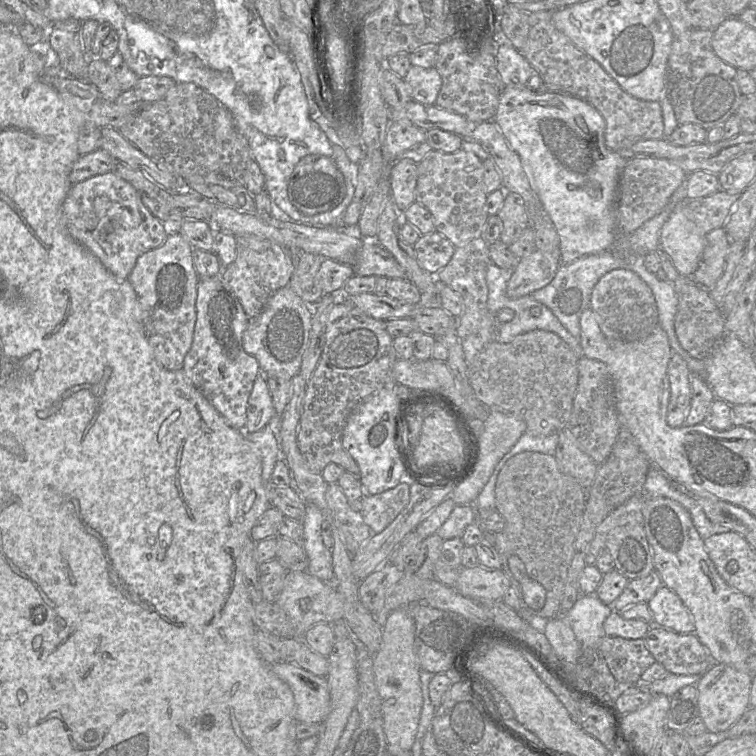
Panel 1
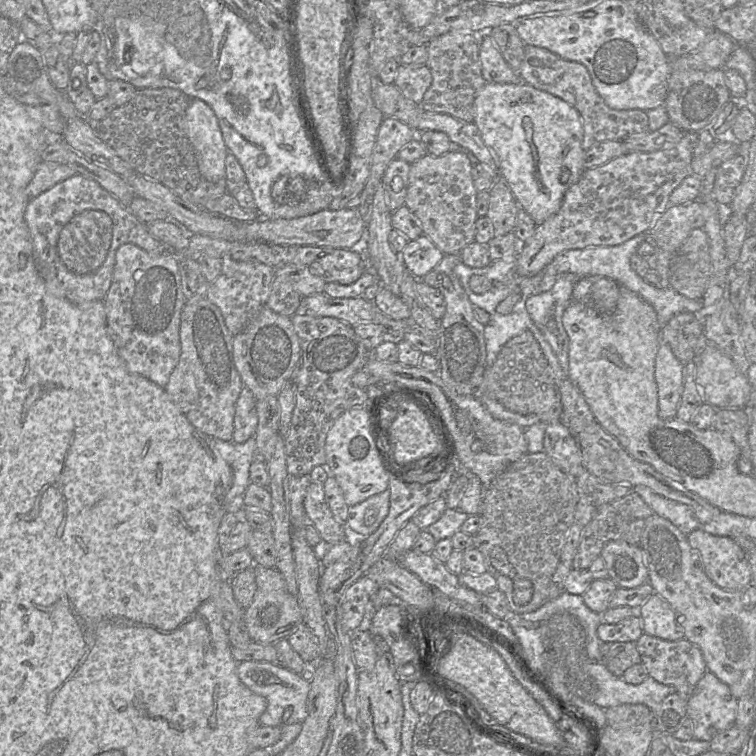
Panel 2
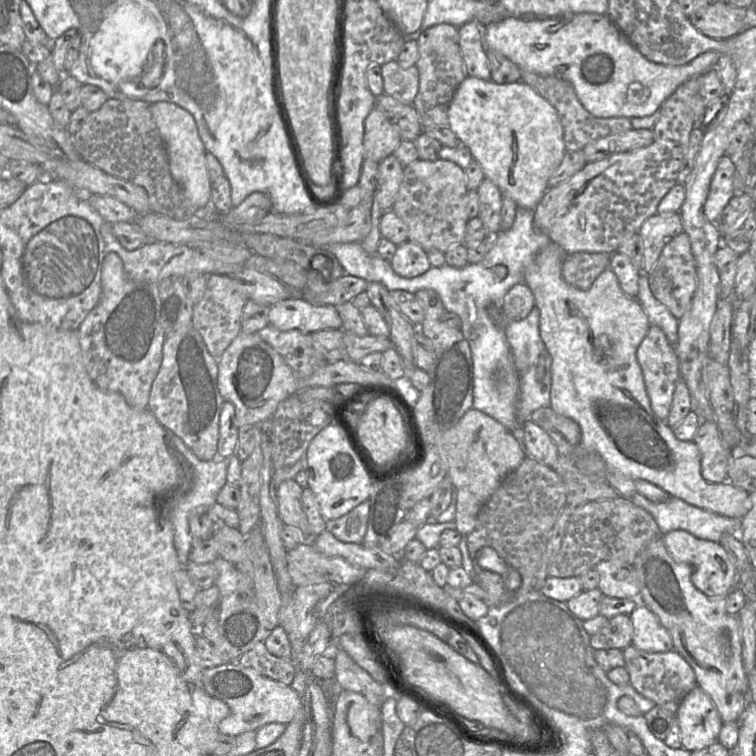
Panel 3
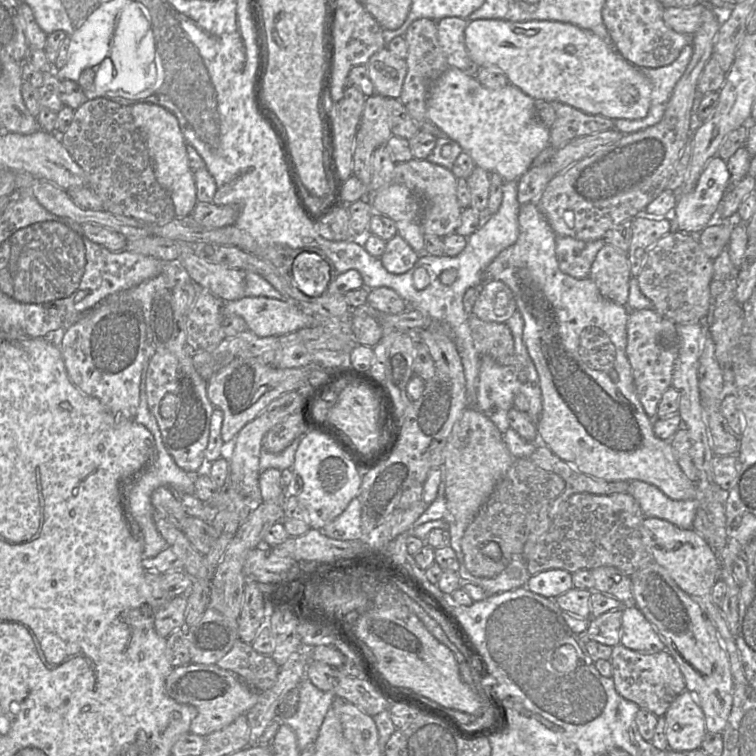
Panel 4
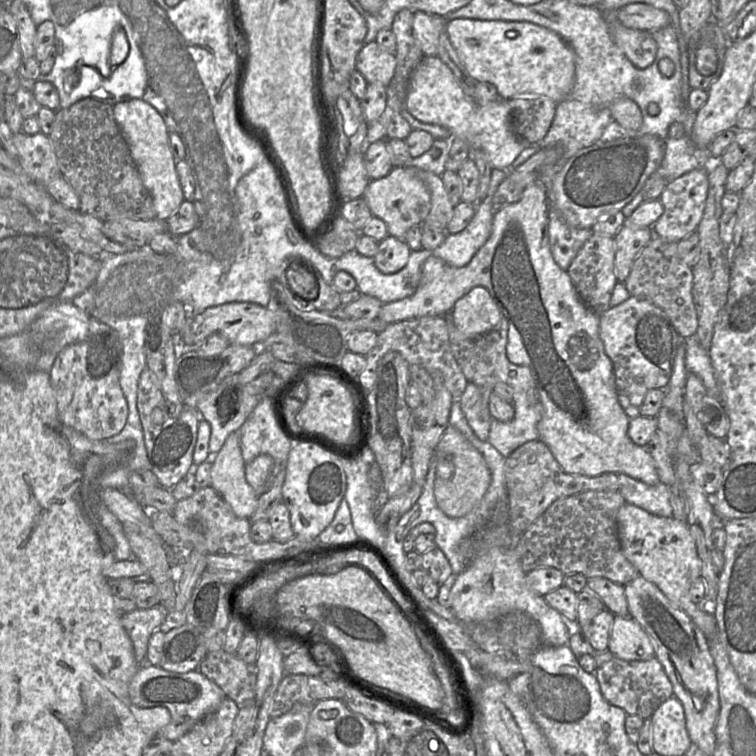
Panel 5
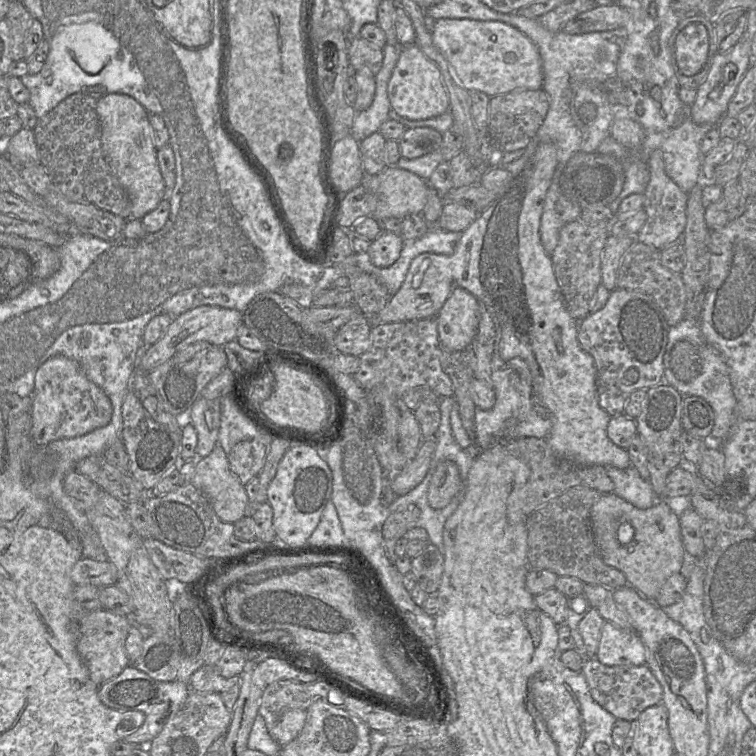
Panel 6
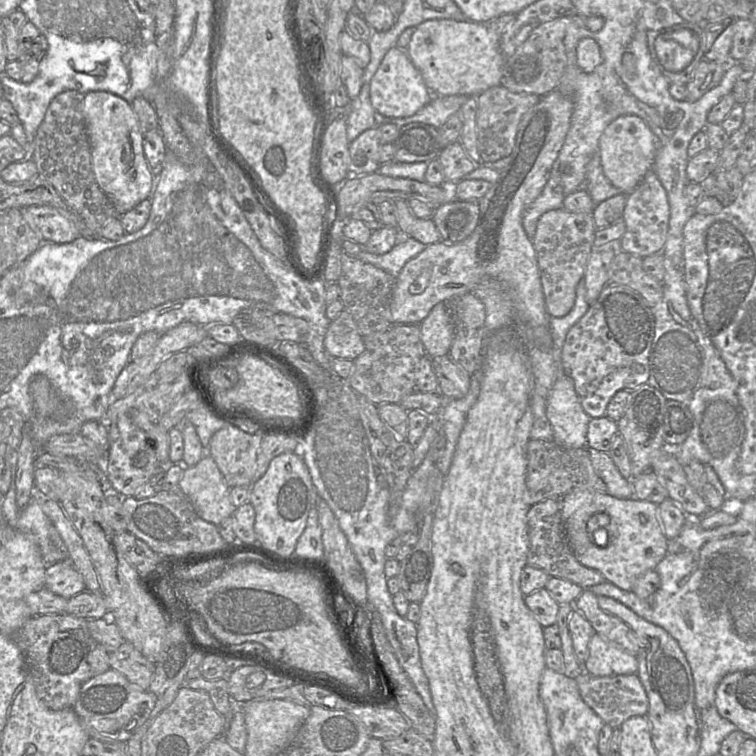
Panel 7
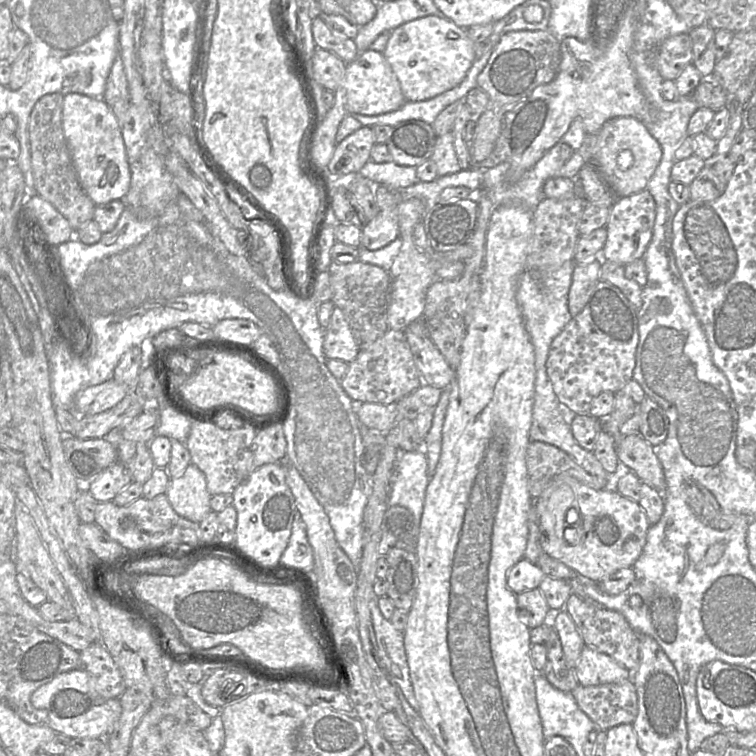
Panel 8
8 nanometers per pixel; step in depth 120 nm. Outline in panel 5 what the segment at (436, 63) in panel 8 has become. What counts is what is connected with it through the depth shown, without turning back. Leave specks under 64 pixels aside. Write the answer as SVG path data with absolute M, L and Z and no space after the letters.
M448 19L445 26L468 73L479 82L493 84L500 98L548 97L558 103L567 98L575 78L575 55L570 46L554 31L529 23L502 20Z

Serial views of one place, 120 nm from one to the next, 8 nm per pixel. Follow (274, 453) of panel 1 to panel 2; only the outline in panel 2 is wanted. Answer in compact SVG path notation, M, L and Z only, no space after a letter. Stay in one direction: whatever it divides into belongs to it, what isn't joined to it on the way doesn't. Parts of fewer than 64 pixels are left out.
M254 436L243 443L217 440L216 448L231 466L234 475L233 484L224 496L224 506L235 505L234 500L239 499L252 484L249 470L253 461L257 459L256 440Z

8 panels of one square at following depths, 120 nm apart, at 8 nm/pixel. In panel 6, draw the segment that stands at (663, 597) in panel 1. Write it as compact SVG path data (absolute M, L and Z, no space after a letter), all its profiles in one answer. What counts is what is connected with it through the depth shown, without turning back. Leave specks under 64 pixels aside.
M605 622L595 657L607 666L640 666L646 662L646 648L634 630Z

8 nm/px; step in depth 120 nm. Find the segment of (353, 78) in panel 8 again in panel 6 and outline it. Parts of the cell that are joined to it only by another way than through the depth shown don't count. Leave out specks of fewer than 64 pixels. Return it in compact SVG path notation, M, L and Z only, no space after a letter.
M402 45L387 84L391 109L409 120L425 120L450 112L449 96L440 69L415 45Z

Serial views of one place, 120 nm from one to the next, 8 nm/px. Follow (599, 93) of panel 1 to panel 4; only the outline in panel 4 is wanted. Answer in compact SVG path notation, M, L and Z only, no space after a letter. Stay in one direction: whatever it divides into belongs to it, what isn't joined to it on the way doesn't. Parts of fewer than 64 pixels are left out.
M551 102L556 118L550 128L550 143L559 149L570 141L602 131L614 129L614 120L587 114L561 102Z

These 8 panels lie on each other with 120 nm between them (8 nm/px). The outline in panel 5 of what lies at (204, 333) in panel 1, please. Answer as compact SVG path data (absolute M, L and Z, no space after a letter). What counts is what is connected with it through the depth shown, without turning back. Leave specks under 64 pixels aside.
M143 369L137 387L137 408L143 426L143 452L149 463L149 470L157 477L161 487L173 488L192 468L193 452L197 440L200 413L196 407L183 406L176 418L167 416L158 403L163 400L159 380L154 373Z

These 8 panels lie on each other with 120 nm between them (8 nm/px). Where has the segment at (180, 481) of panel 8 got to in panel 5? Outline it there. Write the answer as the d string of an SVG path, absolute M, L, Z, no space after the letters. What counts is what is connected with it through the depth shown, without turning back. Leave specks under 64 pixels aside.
M239 431L229 435L210 464L210 486L237 517L250 519L257 507L258 494L245 478L247 461L242 454Z

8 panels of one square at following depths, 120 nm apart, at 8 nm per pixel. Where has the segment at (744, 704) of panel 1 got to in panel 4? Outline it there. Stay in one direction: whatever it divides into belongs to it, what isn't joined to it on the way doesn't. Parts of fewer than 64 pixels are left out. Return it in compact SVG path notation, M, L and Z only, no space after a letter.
M685 690L679 694L662 720L669 750L677 752L700 748L707 730L703 710L693 693Z

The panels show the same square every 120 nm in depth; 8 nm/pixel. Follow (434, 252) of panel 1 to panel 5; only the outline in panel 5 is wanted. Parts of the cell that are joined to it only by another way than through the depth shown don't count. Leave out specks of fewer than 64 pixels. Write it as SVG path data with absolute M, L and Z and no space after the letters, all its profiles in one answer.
M388 235L379 242L378 252L373 259L380 272L393 274L407 264L411 252L404 240Z

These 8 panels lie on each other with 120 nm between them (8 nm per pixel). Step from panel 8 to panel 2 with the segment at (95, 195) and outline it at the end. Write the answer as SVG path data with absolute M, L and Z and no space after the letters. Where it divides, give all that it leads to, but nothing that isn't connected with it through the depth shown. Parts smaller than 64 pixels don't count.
M192 100L183 117L183 130L197 152L202 176L209 182L224 178L229 152L213 109L202 100Z

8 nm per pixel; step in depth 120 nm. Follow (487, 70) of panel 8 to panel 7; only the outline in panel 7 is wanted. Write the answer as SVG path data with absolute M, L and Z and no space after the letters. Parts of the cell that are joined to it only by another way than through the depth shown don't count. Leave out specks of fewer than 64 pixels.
M576 14L539 25L522 44L515 48L513 54L505 56L500 86L515 93L532 93L541 97L555 90L566 69L564 38L569 24L573 22L592 32L597 32L604 26L604 19L601 16L583 18Z

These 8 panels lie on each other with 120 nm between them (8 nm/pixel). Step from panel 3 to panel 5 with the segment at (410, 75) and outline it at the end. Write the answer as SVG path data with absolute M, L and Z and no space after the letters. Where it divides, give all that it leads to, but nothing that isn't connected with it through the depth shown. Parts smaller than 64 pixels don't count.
M375 41L366 43L356 58L355 69L368 83L381 83L388 86L395 74L396 56L383 49Z

